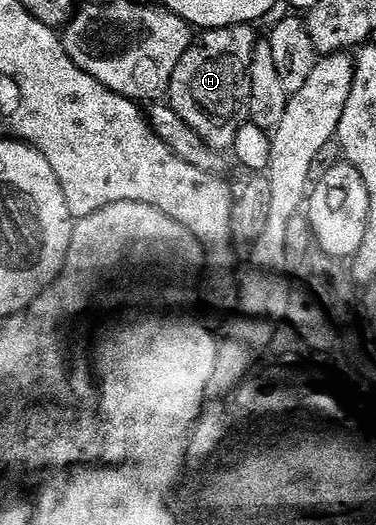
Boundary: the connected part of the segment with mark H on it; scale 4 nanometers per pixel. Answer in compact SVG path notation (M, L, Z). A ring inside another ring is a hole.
M233 24L229 28L204 29L190 43L175 66L167 85L168 107L199 134L211 147L225 150L230 147L234 131L228 126L237 111L247 104L249 91L248 68L251 64L255 37L247 24Z

